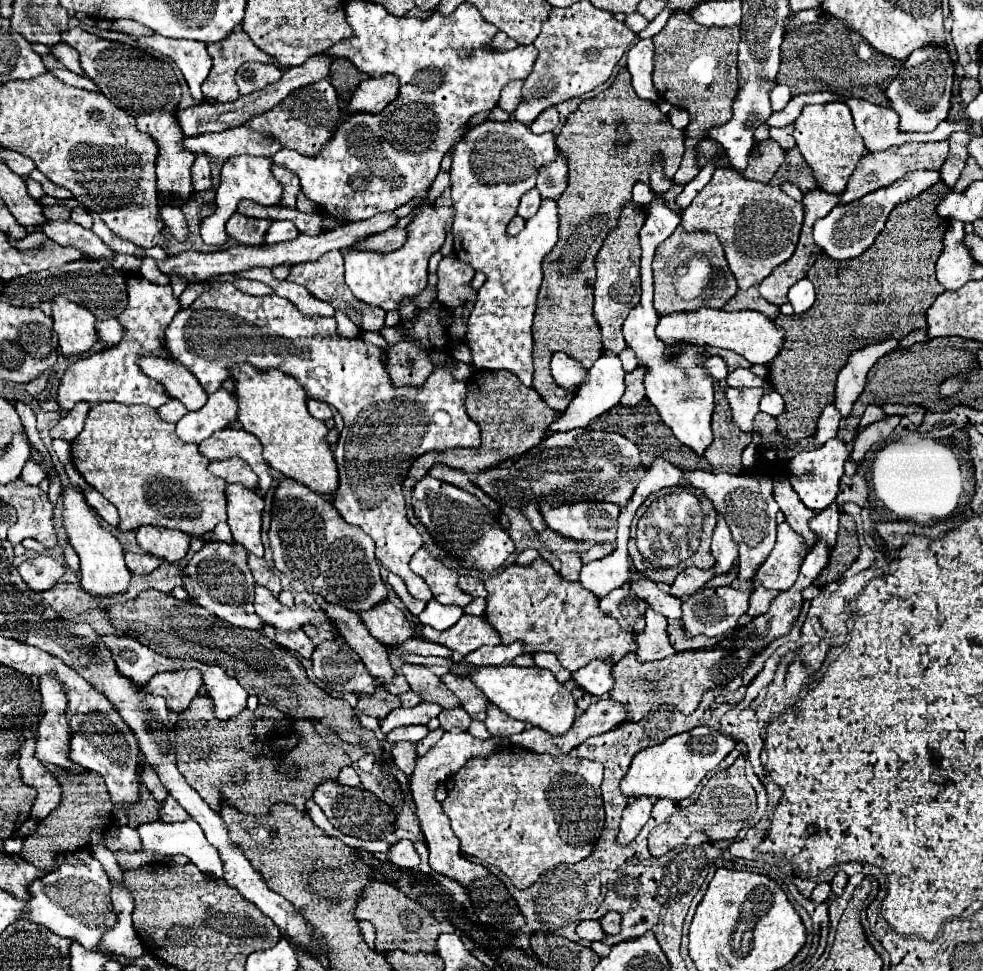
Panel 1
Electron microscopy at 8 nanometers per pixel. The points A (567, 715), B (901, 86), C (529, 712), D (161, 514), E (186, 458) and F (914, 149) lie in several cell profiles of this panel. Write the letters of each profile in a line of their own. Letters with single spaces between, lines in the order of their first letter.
A C
B
D E
F

